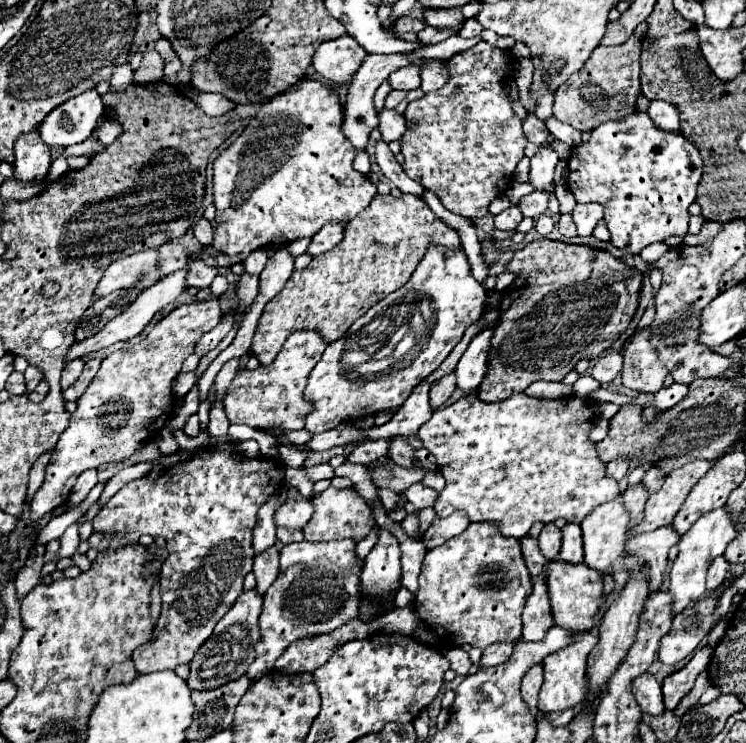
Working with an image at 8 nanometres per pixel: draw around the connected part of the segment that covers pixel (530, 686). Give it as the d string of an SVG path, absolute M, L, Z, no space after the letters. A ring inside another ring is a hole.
M541 663L539 665L533 665L533 669L523 677L521 681L521 695L531 711L531 715L537 715L537 695L539 695L539 689L541 689L541 683L543 683L543 667Z

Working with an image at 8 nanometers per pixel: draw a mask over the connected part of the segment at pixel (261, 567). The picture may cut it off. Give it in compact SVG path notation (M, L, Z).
M273 545L271 549L265 549L263 553L259 553L255 557L255 565L253 565L253 573L257 575L257 591L263 595L267 591L267 587L275 581L275 577L279 575L279 545Z

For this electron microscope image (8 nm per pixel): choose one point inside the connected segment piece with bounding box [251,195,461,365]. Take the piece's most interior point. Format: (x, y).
(382, 247)

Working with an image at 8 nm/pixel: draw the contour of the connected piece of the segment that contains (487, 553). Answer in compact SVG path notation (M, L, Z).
M471 523L463 535L427 551L419 575L419 589L413 607L419 617L451 645L471 645L485 649L499 641L517 641L521 637L521 613L527 597L531 595L533 579L523 561L521 543L513 537L503 537L495 525Z

